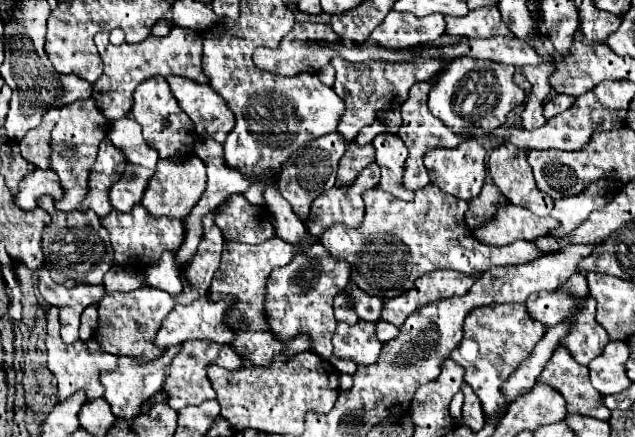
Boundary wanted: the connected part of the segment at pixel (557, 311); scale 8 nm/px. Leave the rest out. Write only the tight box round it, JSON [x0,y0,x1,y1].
[525,291,609,365]

